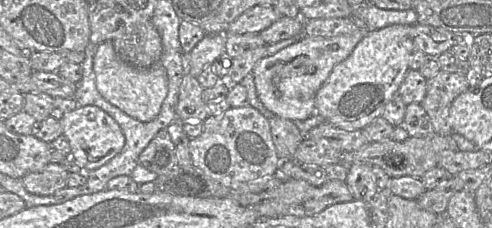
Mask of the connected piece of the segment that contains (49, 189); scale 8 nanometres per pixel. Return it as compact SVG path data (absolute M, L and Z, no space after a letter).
M49 162L41 170L28 173L21 180L30 193L50 196L67 187L68 174L62 165Z

